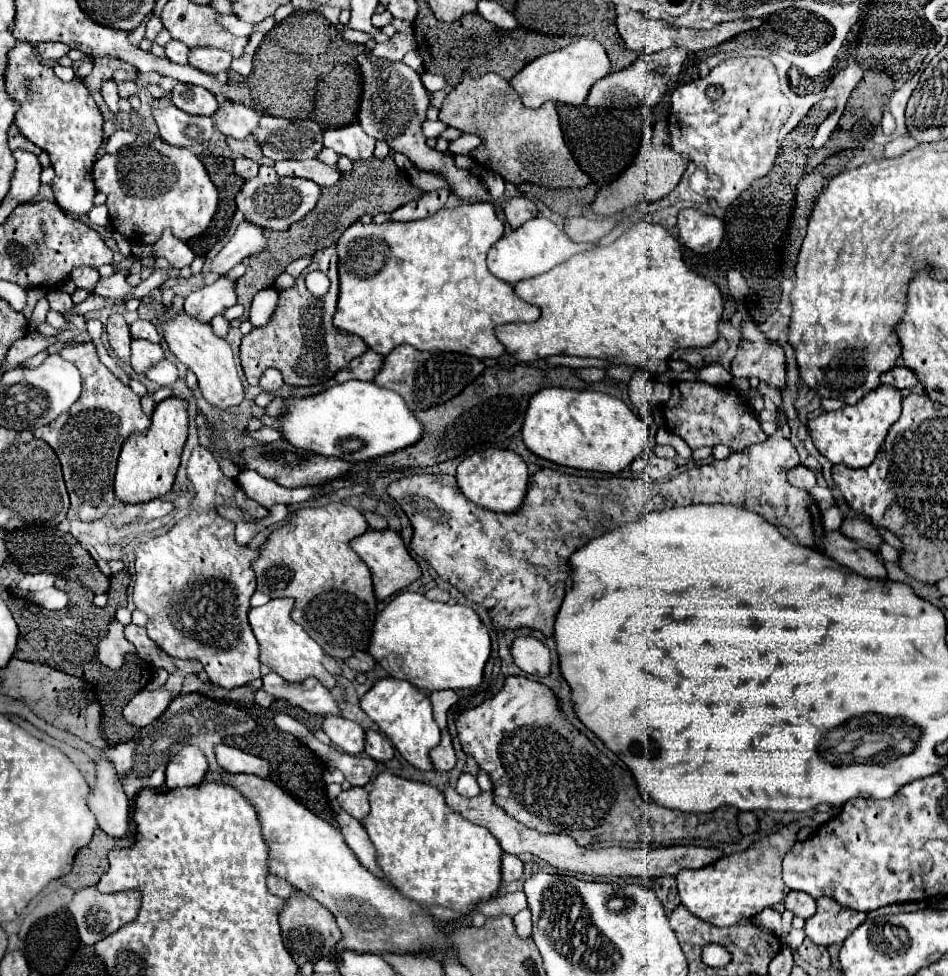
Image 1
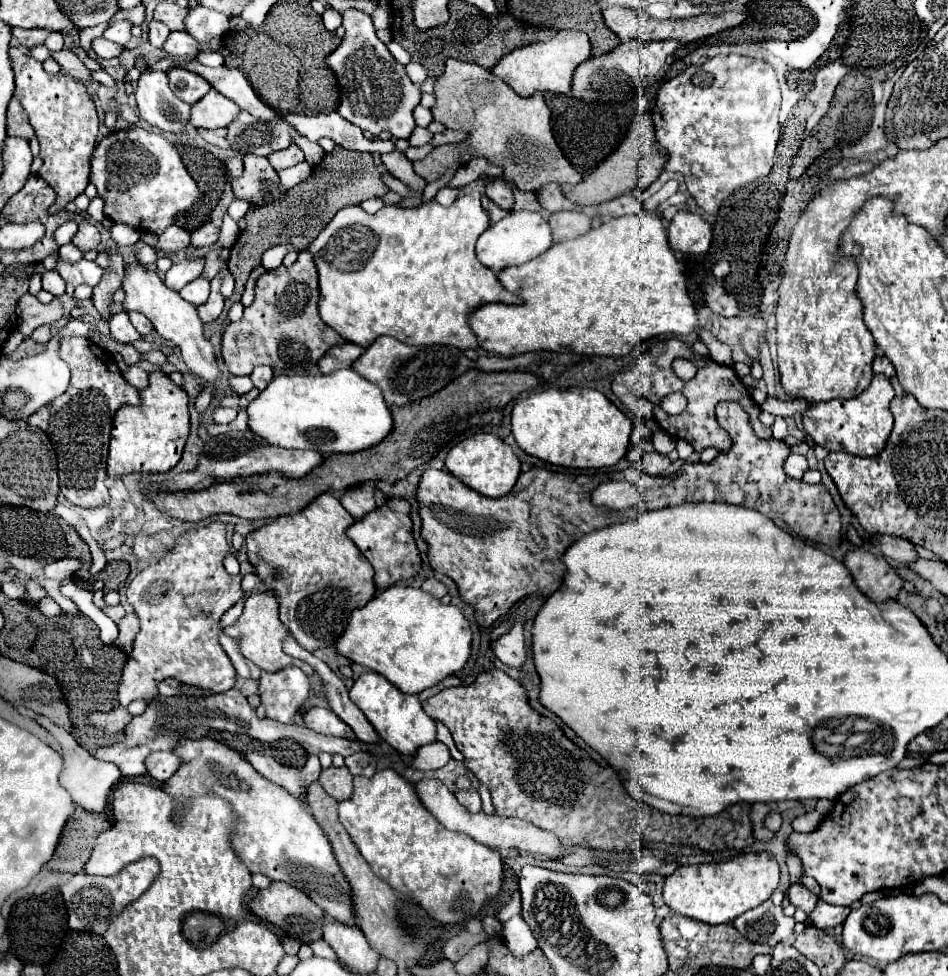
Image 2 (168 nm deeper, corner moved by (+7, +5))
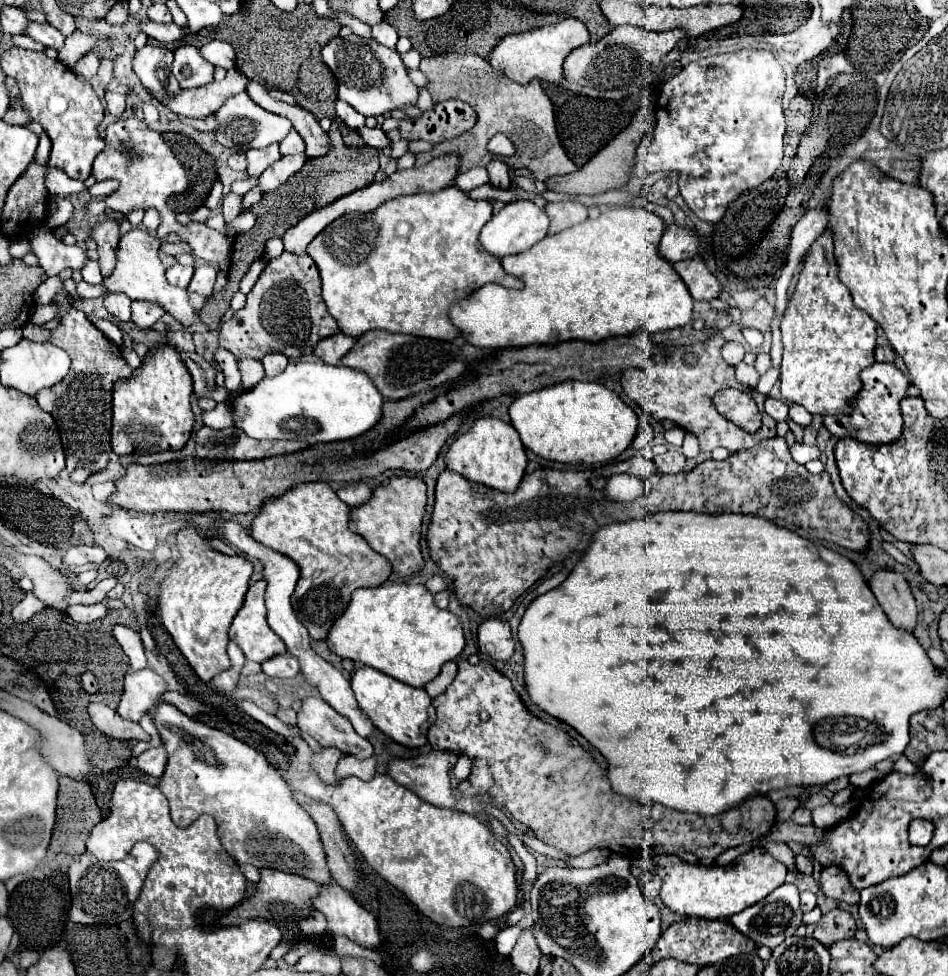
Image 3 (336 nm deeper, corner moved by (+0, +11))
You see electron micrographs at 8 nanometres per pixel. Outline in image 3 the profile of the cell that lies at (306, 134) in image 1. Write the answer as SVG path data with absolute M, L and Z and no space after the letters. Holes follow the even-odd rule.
M243 91L235 97L231 97L217 113L215 113L219 125L217 125L217 131L215 131L215 137L221 145L229 147L229 149L235 149L239 153L245 153L249 149L263 149L271 143L279 143L283 141L283 137L287 137L287 133L291 131L291 121L281 117L281 115L275 115L275 113L269 113L265 109L261 109L259 105L255 105L249 95Z

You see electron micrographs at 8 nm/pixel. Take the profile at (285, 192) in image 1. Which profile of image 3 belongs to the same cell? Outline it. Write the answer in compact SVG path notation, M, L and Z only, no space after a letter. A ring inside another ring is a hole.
M277 143L269 145L267 149L251 149L251 151L247 151L247 161L249 161L247 175L249 177L259 177L267 167L277 163L279 159L281 159L281 155L279 155L279 145Z

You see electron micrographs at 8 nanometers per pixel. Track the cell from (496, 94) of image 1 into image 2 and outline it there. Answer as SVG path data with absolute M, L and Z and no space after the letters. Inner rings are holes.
M446 59L446 69L434 83L434 95L436 95L436 103L430 109L434 119L444 123L448 129L466 131L470 135L462 143L450 143L444 147L436 147L422 161L414 163L414 171L418 175L426 177L428 181L438 181L446 171L458 169L460 165L466 165L468 161L472 161L476 157L484 157L484 159L488 159L488 163L504 167L504 179L512 181L520 191L538 191L546 183L562 185L562 183L578 183L582 179L582 175L564 159L564 155L560 153L560 149L552 137L550 109L544 103L544 97L540 91L536 91L530 97L520 97L518 93L514 93L512 87L508 87L502 79L492 75L488 69L484 69L476 63Z

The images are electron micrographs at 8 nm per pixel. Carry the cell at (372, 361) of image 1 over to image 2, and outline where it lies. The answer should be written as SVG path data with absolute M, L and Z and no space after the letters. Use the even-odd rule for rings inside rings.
M344 343L344 345L338 345L338 347L332 347L330 351L326 351L320 361L318 361L318 367L322 373L332 373L336 369L344 369L344 367L350 367L360 355L362 355L364 349L360 349L358 345L354 343Z

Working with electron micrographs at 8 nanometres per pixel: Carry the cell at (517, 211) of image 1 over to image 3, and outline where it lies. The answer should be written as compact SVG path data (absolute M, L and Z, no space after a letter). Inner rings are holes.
M499 159L491 161L487 165L487 171L489 171L489 181L493 187L497 187L497 189L509 189L511 187L509 167L503 161L499 161Z

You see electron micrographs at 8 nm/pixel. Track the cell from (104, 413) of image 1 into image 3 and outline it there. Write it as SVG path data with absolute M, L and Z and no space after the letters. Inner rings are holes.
M69 309L61 319L57 329L51 333L51 343L65 349L71 357L69 375L55 385L53 389L43 389L37 393L37 403L47 411L61 435L65 437L65 457L67 471L71 481L85 483L93 473L99 473L107 467L111 459L111 417L113 417L113 385L119 379L129 379L133 369L123 359L121 349L109 341L87 317L83 311Z

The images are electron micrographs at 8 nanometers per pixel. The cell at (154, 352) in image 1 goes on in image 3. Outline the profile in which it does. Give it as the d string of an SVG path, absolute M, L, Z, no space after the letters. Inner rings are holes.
M107 293L105 295L105 307L111 315L115 315L121 323L131 321L131 299L123 293Z

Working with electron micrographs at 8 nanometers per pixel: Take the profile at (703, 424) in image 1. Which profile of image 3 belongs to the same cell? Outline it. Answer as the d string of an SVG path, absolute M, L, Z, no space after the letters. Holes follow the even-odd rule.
M677 345L667 353L667 361L655 363L653 369L639 369L639 367L625 369L625 373L621 377L621 385L623 385L625 393L629 395L629 399L637 401L657 421L667 419L667 421L677 423L681 429L695 433L701 443L701 451L711 453L715 447L725 447L727 451L737 453L743 449L751 449L757 443L757 437L775 437L777 421L765 413L765 409L763 409L765 397L761 393L757 393L755 389L745 389L737 381L735 369L723 361L719 349L721 349L721 345ZM689 351L699 355L699 363L695 367L687 367L681 363L681 355L685 355ZM725 387L737 387L741 391L747 391L755 399L755 403L759 405L759 411L763 415L763 427L761 427L759 435L749 435L743 429L737 429L731 421L723 419L715 411L711 399L715 397L717 391L721 391Z

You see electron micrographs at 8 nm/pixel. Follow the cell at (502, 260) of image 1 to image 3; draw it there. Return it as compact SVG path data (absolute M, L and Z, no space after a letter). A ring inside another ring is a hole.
M515 201L515 203L509 203L505 205L499 213L495 213L491 217L491 221L481 229L481 245L487 253L495 255L495 257L507 257L511 253L523 253L527 249L531 249L533 245L537 245L545 235L547 235L547 229L549 229L549 217L543 209L539 209L533 201Z

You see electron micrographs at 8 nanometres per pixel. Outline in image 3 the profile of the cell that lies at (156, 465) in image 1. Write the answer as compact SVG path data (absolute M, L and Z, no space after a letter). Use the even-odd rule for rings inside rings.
M161 345L145 357L141 367L127 381L115 383L113 389L113 429L111 447L117 455L149 455L161 451L179 451L189 441L195 425L191 411L193 381L179 353Z

